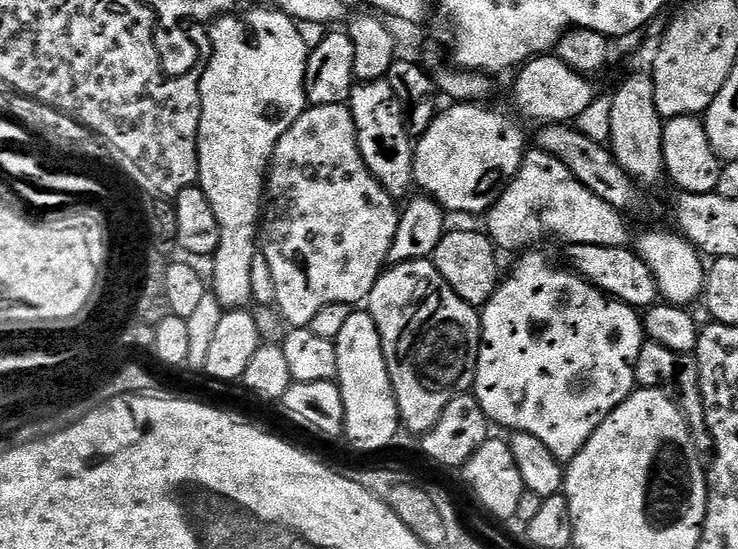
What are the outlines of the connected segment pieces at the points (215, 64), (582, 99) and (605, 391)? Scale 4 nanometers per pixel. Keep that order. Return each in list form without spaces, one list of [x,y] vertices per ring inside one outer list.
[[[271,6],[243,12],[225,14],[211,25],[212,52],[206,57],[200,79],[202,118],[196,139],[200,163],[198,187],[206,194],[210,210],[214,210],[220,231],[218,250],[210,260],[210,292],[224,310],[244,310],[253,303],[250,270],[254,266],[254,254],[258,251],[262,205],[266,200],[266,177],[276,143],[304,113],[304,79],[310,51],[306,42],[302,42],[299,23],[285,12],[278,12]]]
[[[545,54],[529,60],[516,74],[512,100],[516,103],[517,110],[528,120],[540,120],[539,122],[550,124],[575,121],[598,96],[598,90],[589,77],[579,76],[554,54]]]
[[[536,250],[525,251],[519,257],[521,260],[513,266],[512,273],[509,276],[507,273],[506,278],[501,279],[496,293],[488,299],[488,303],[484,305],[480,312],[480,349],[478,350],[478,362],[476,363],[474,395],[493,425],[501,424],[502,427],[508,428],[507,430],[512,432],[530,434],[534,438],[538,438],[538,442],[542,442],[542,446],[546,446],[546,450],[550,450],[550,454],[554,454],[557,460],[571,462],[580,453],[582,446],[586,446],[586,442],[594,434],[594,430],[598,430],[600,423],[627,396],[632,395],[637,387],[634,361],[636,361],[642,346],[646,343],[645,329],[637,309],[631,308],[629,304],[624,304],[620,300],[613,300],[611,296],[604,295],[599,288],[595,288],[594,285],[589,284],[587,280],[583,280],[582,277],[577,276],[571,270],[565,270],[563,267],[560,267],[561,269],[551,268],[548,265],[547,258],[542,253],[532,251]]]

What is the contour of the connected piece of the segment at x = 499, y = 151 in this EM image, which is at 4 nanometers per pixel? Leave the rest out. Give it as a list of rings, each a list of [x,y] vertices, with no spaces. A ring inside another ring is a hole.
[[[484,102],[453,103],[445,112],[437,111],[430,126],[415,141],[415,187],[423,195],[431,196],[445,213],[487,213],[496,205],[504,187],[516,177],[524,160],[526,145],[519,122],[488,106]]]

